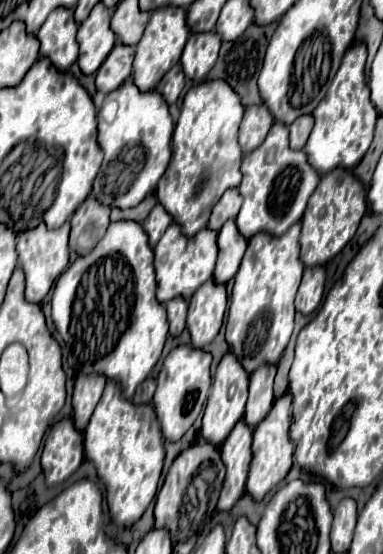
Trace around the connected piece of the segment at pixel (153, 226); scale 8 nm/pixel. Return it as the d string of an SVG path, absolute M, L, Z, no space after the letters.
M156 203L156 207L152 207L152 215L148 215L148 219L144 219L144 223L142 223L152 247L156 245L156 241L160 239L160 235L164 233L164 229L168 227L170 221L172 221L172 217L164 211L164 207L160 207L160 203Z

